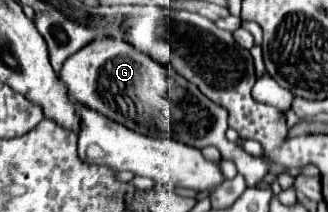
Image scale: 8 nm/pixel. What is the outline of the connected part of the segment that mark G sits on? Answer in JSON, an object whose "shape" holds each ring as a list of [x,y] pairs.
{"shape":[[[100,37],[96,41],[90,41],[64,61],[60,79],[68,87],[70,97],[132,131],[152,137],[174,137],[176,141],[196,149],[204,149],[208,145],[218,147],[224,159],[232,159],[236,163],[248,187],[258,185],[268,173],[264,159],[244,153],[242,147],[226,139],[224,133],[228,127],[228,113],[222,105],[210,101],[200,93],[196,85],[192,85],[184,77],[178,77],[166,65],[154,61],[124,39]]]}

